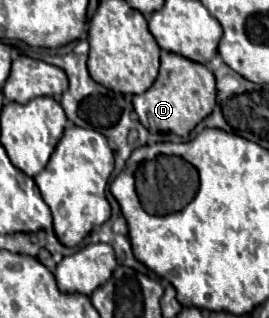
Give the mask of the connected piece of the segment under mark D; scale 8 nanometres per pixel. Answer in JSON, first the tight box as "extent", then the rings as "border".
{"extent":[132,51,216,137],"border":[[[162,51],[160,57],[160,73],[154,85],[132,99],[134,111],[138,113],[140,123],[150,133],[176,133],[180,137],[188,137],[190,131],[212,113],[216,105],[216,83],[212,71],[196,61],[190,61],[178,53]]]}

